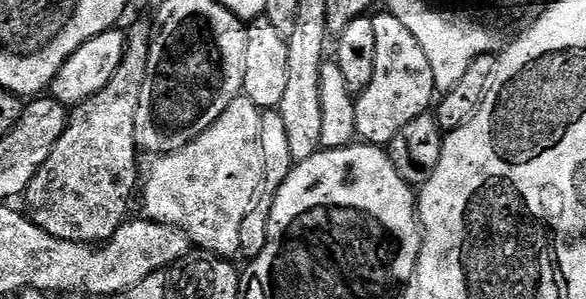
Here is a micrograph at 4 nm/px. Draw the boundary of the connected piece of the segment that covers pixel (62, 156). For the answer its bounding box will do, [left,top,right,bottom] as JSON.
[24,22,152,246]

